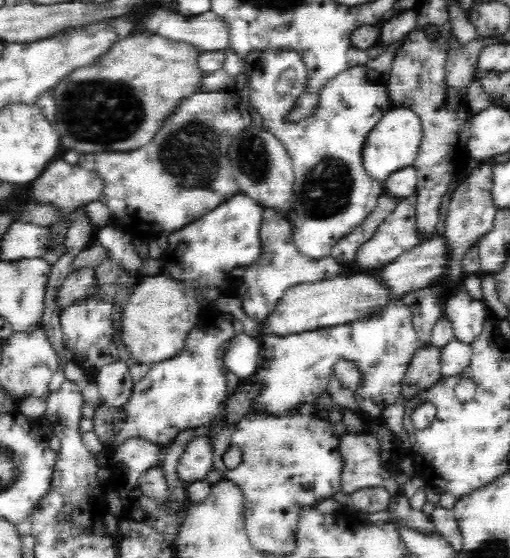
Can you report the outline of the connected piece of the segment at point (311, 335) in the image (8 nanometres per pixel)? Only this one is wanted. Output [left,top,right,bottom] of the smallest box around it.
[254,300,420,422]

